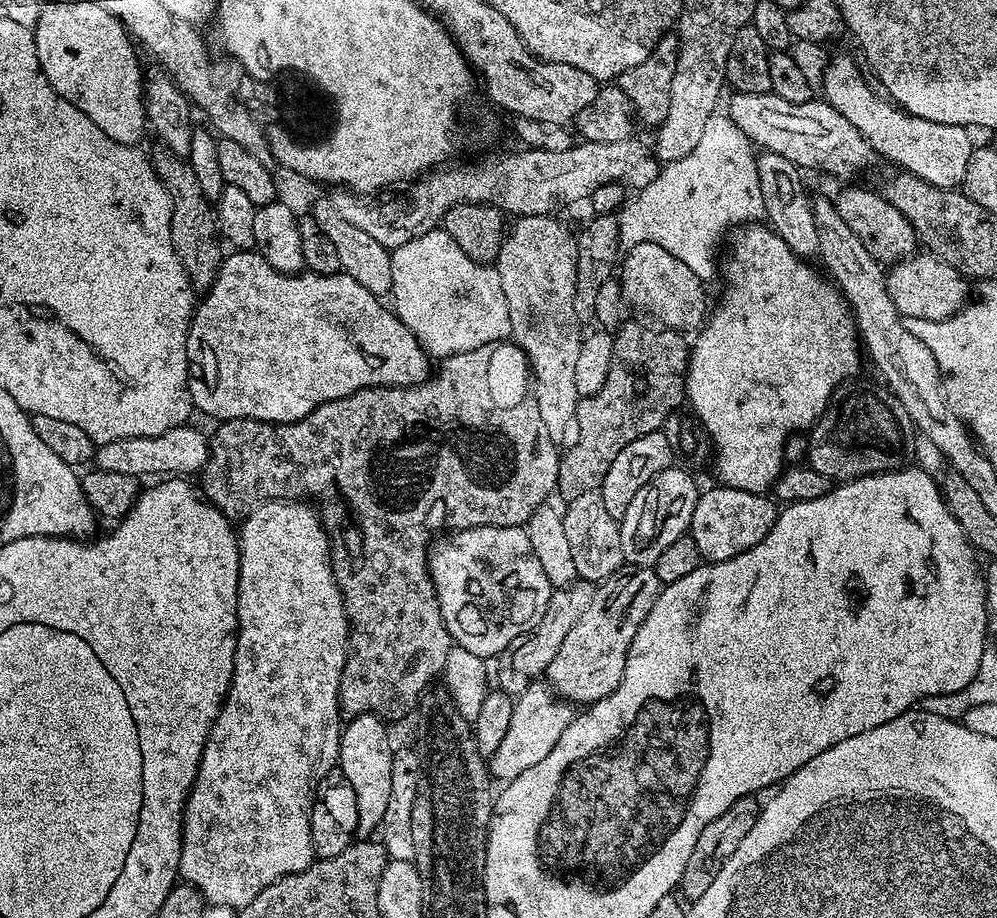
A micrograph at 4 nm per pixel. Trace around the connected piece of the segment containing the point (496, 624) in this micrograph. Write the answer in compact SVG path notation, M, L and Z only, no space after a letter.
M475 524L472 528L461 528L453 531L452 536L448 536L445 540L437 539L431 545L428 553L428 572L432 575L434 582L434 590L438 594L438 606L442 610L442 618L446 622L446 630L452 635L453 641L459 647L470 650L470 654L478 654L485 658L499 657L500 653L511 649L512 643L519 638L520 635L531 633L532 629L538 626L538 622L542 622L542 614L546 614L546 602L550 602L554 591L552 583L546 578L546 573L542 570L542 562L538 562L538 557L534 555L534 546L530 546L530 538L527 531L523 527L515 528L514 526L482 526Z

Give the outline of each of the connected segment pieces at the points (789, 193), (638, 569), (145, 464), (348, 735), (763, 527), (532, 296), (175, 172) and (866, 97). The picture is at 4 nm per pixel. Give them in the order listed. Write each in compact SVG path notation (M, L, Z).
M761 151L757 155L756 165L758 166L758 186L762 186L764 216L772 231L777 232L782 242L786 242L790 250L794 250L802 258L812 258L812 255L815 257L820 250L820 227L816 225L816 216L812 212L813 201L808 200L808 192L800 181L801 169L797 168L794 162L790 162L790 158L782 158L782 154L766 151Z
M625 566L603 581L593 591L590 606L586 606L582 618L578 618L578 622L570 626L570 634L562 638L562 646L558 646L558 654L554 654L554 662L550 662L548 667L547 683L563 699L576 706L596 704L610 695L622 682L622 674L628 661L628 647L634 642L634 634L638 634L638 626L646 622L646 614L650 614L650 606L654 606L659 598L661 587L656 569L652 566Z
M191 423L179 424L176 428L166 430L157 436L122 438L109 444L101 444L97 447L94 457L95 467L102 471L134 475L139 478L152 475L164 478L169 474L176 478L191 477L199 473L207 462L210 443L207 435L203 436L198 429L192 427Z
M367 712L353 716L343 725L340 733L339 771L346 774L354 794L358 798L358 826L356 835L368 838L381 827L386 806L389 805L391 790L391 760L394 743L388 737L389 725L379 716Z
M715 486L707 492L701 491L698 502L694 506L694 518L690 534L697 544L701 557L705 561L729 560L762 542L774 526L778 508L767 495L759 492L747 492L737 488Z
M555 215L517 216L507 225L504 241L498 250L494 267L502 278L502 290L506 290L506 306L510 306L510 326L515 343L528 355L528 363L534 377L534 391L538 402L538 414L550 430L550 438L558 446L567 445L578 434L576 401L580 399L578 386L574 386L574 366L578 363L578 350L582 339L582 321L574 314L576 271L578 270L578 246L576 236Z
M156 146L150 152L150 159L156 177L170 194L170 238L174 242L174 254L178 254L178 262L182 262L182 270L186 270L186 278L192 283L193 293L203 294L216 280L222 259L222 237L216 231L213 201L202 194L202 185L198 183L198 177L185 157L174 154L163 146Z
M833 55L829 59L822 81L823 99L834 106L834 110L838 110L858 134L867 138L868 145L879 159L881 156L889 160L899 171L922 178L935 188L959 189L966 178L966 166L974 147L973 133L957 124L930 122L926 118L911 116L892 100L878 96L877 89L868 85L869 77L860 73L861 65L857 64L848 56Z

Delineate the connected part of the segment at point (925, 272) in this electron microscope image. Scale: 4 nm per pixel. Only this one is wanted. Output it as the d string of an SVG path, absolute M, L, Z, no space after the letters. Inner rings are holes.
M913 254L889 267L886 272L888 294L904 318L945 320L969 303L969 281L950 262L942 262L931 254Z

